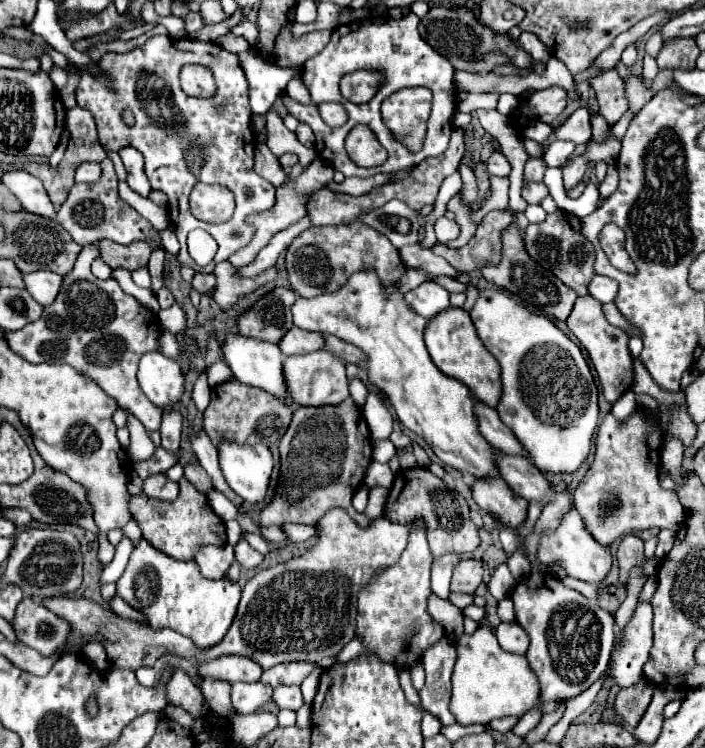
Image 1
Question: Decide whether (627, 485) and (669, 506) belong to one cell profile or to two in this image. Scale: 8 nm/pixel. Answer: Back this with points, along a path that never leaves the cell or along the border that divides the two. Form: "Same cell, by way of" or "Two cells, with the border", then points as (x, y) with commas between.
Same cell, by way of (652, 492)

